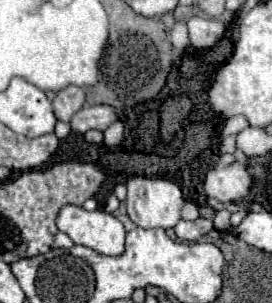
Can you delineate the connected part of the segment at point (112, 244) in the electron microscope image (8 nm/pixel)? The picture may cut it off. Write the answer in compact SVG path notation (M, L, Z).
M64 206L56 218L58 230L68 234L72 238L74 244L80 246L88 246L92 250L96 250L98 254L106 254L106 256L120 256L124 252L124 236L126 230L122 226L122 222L114 216L108 214L104 210L94 210L94 212L86 212L82 206Z

